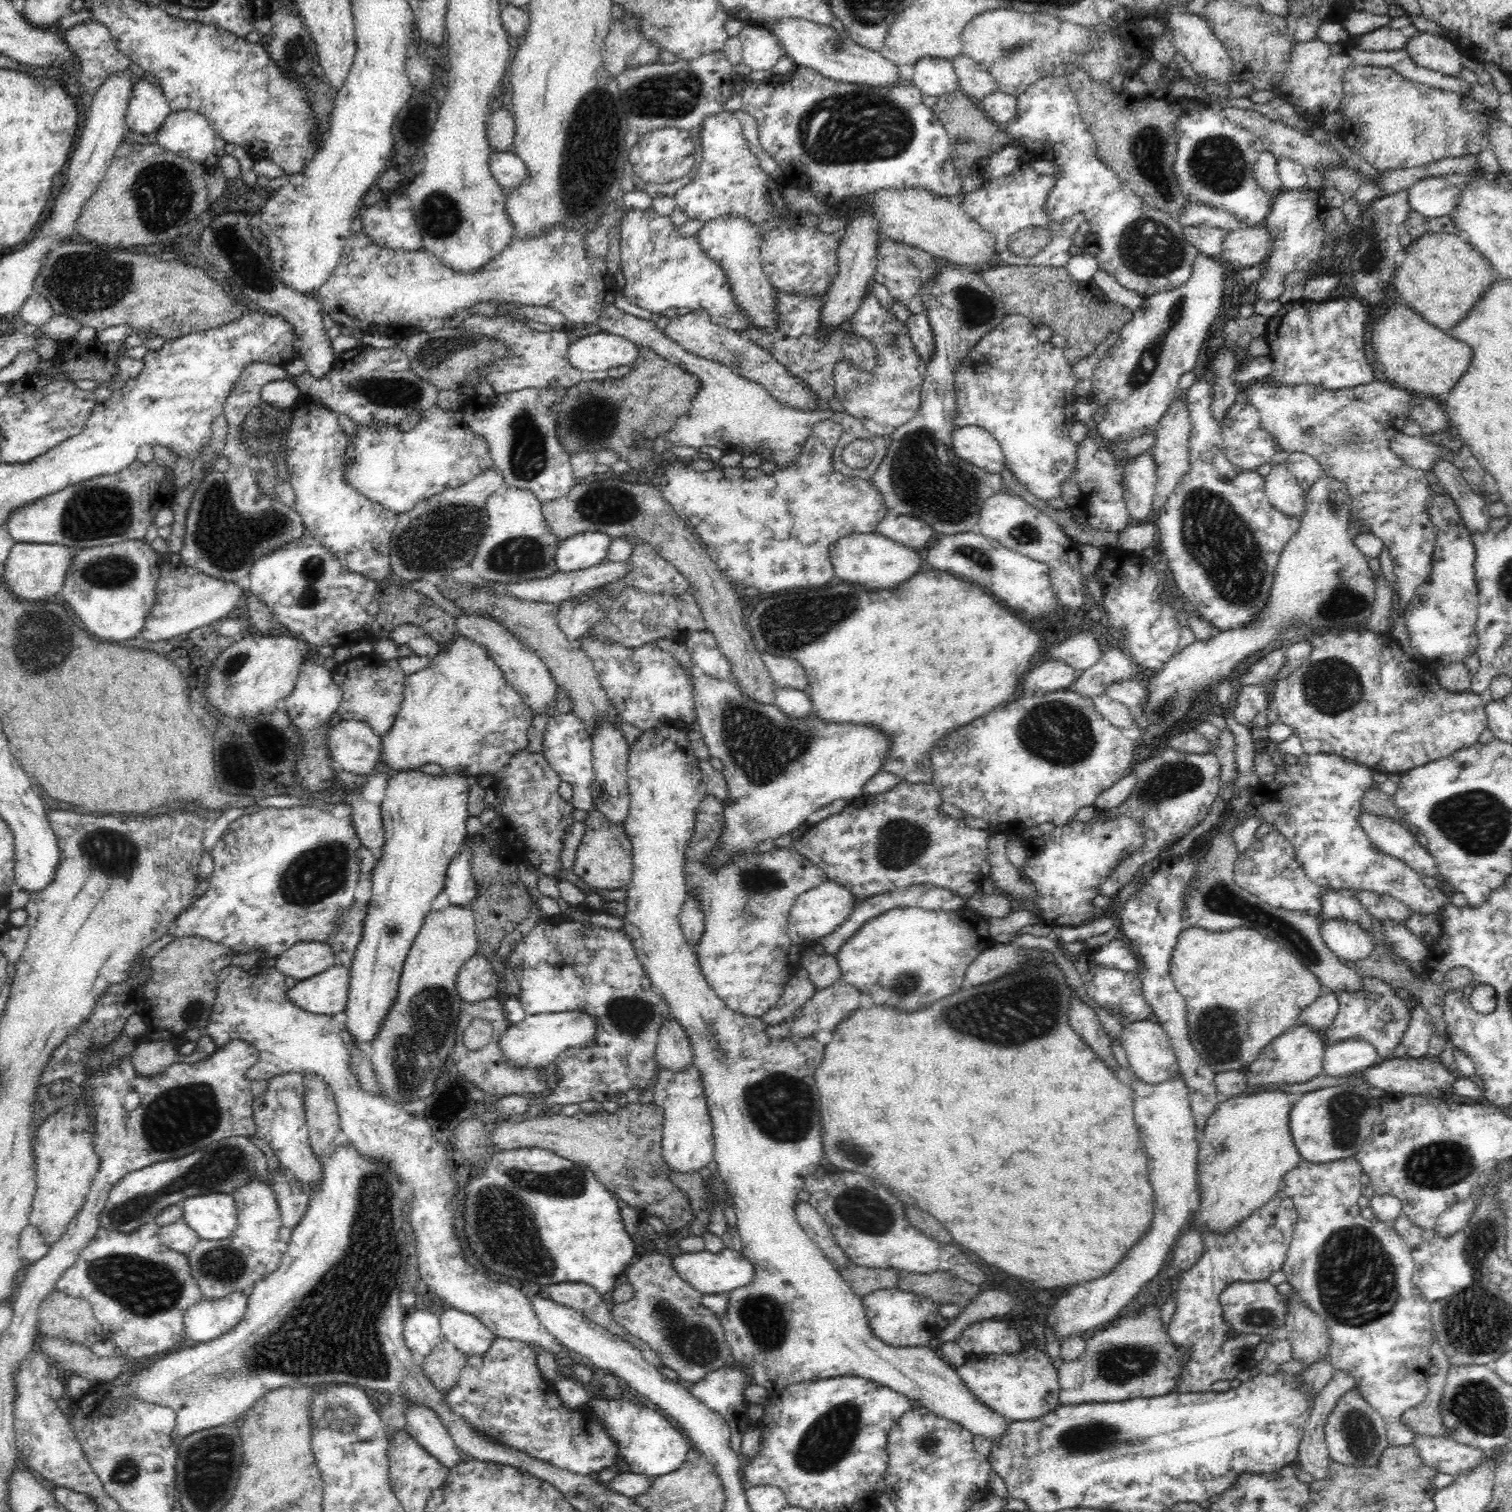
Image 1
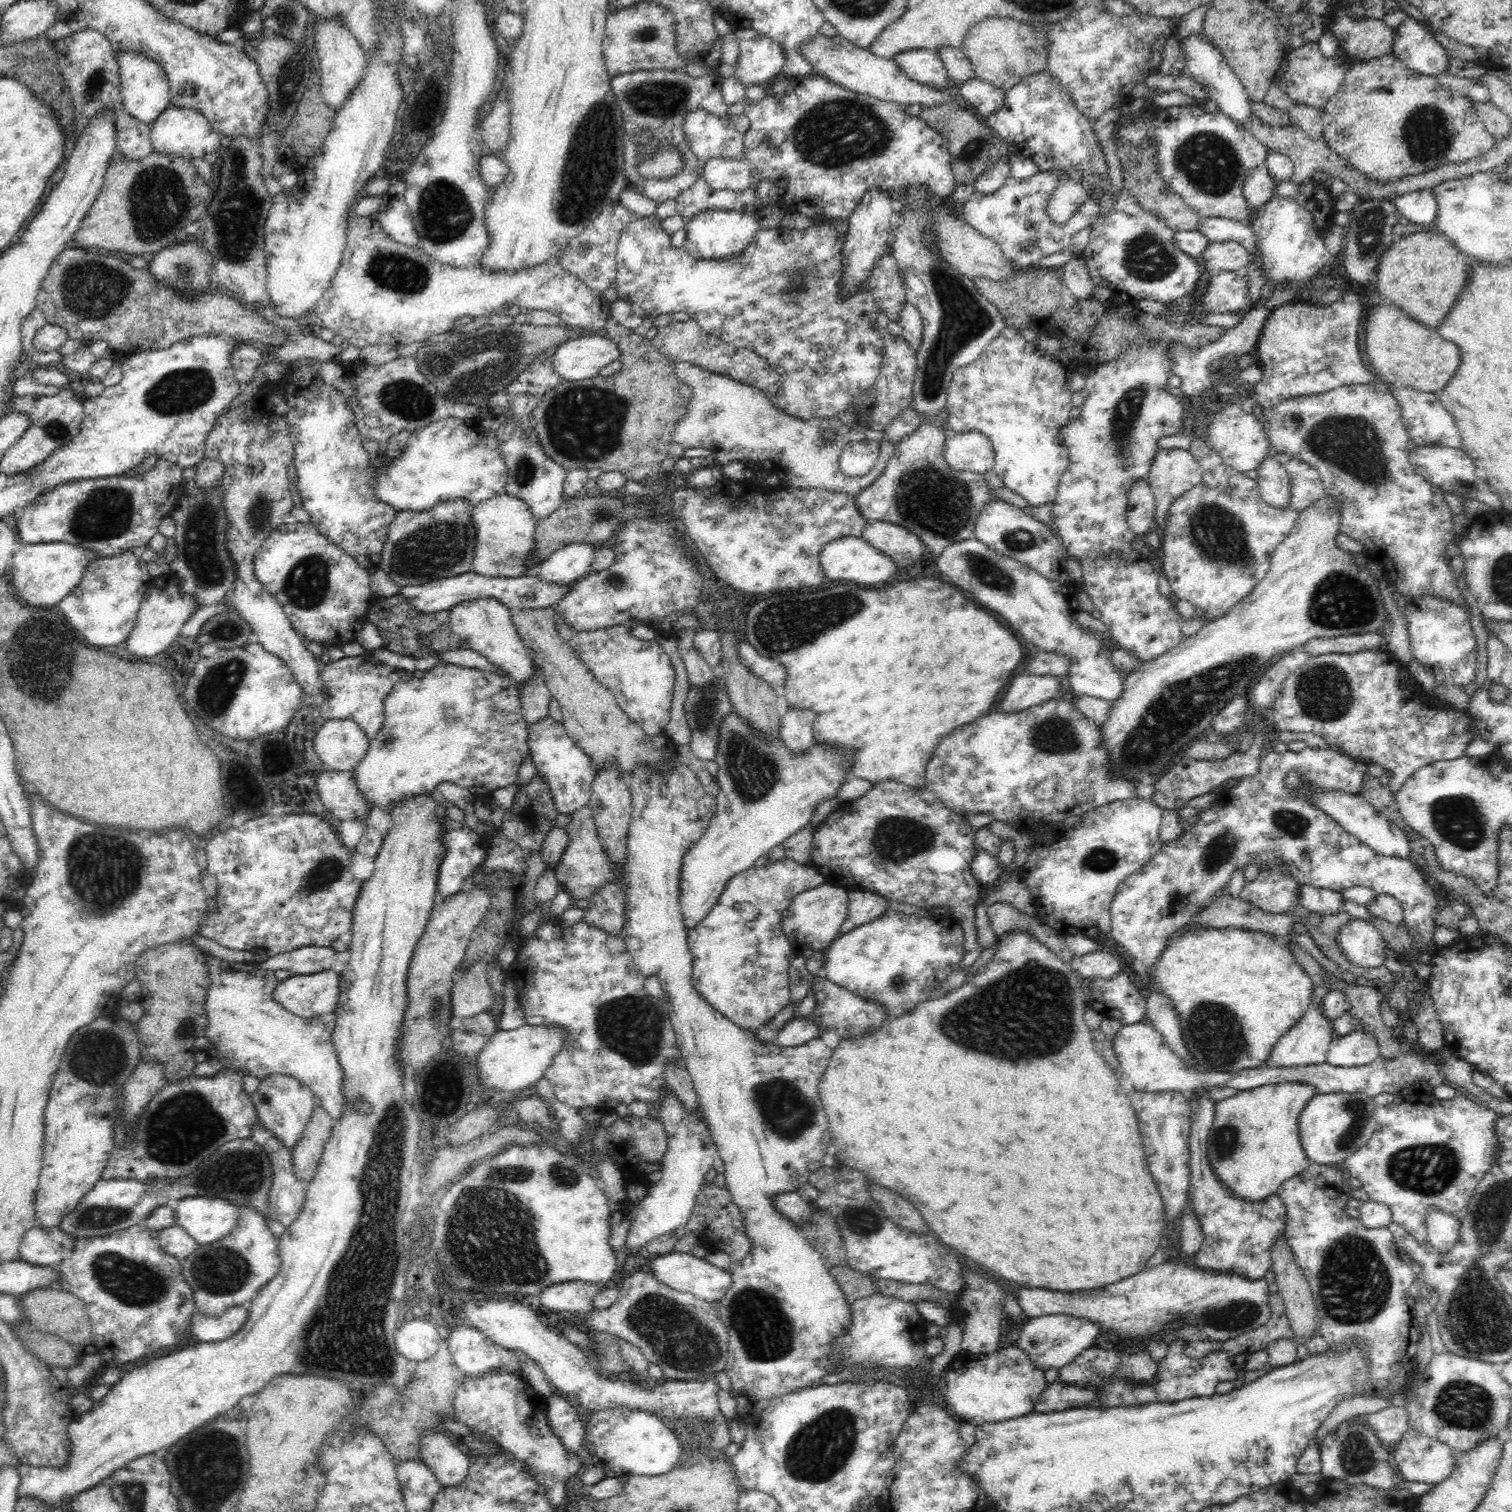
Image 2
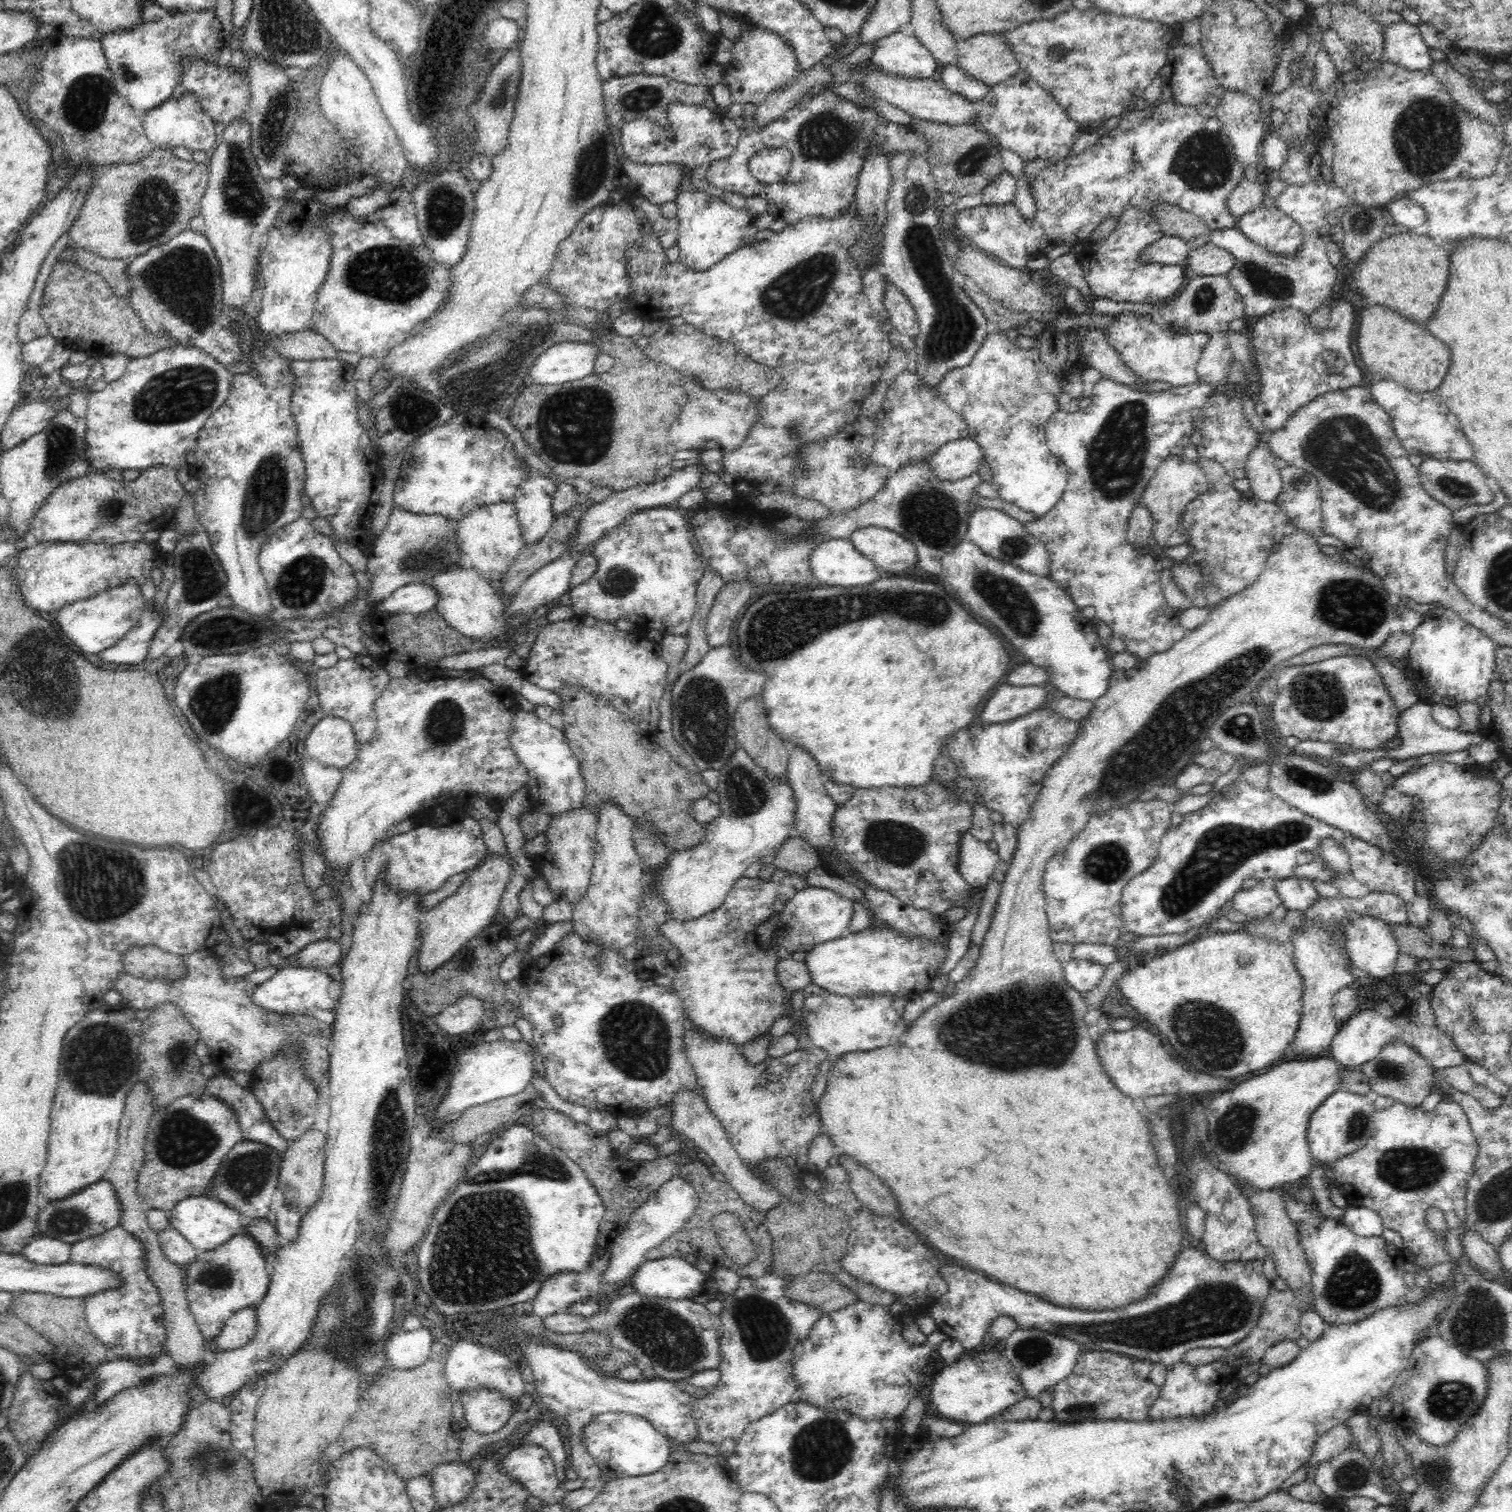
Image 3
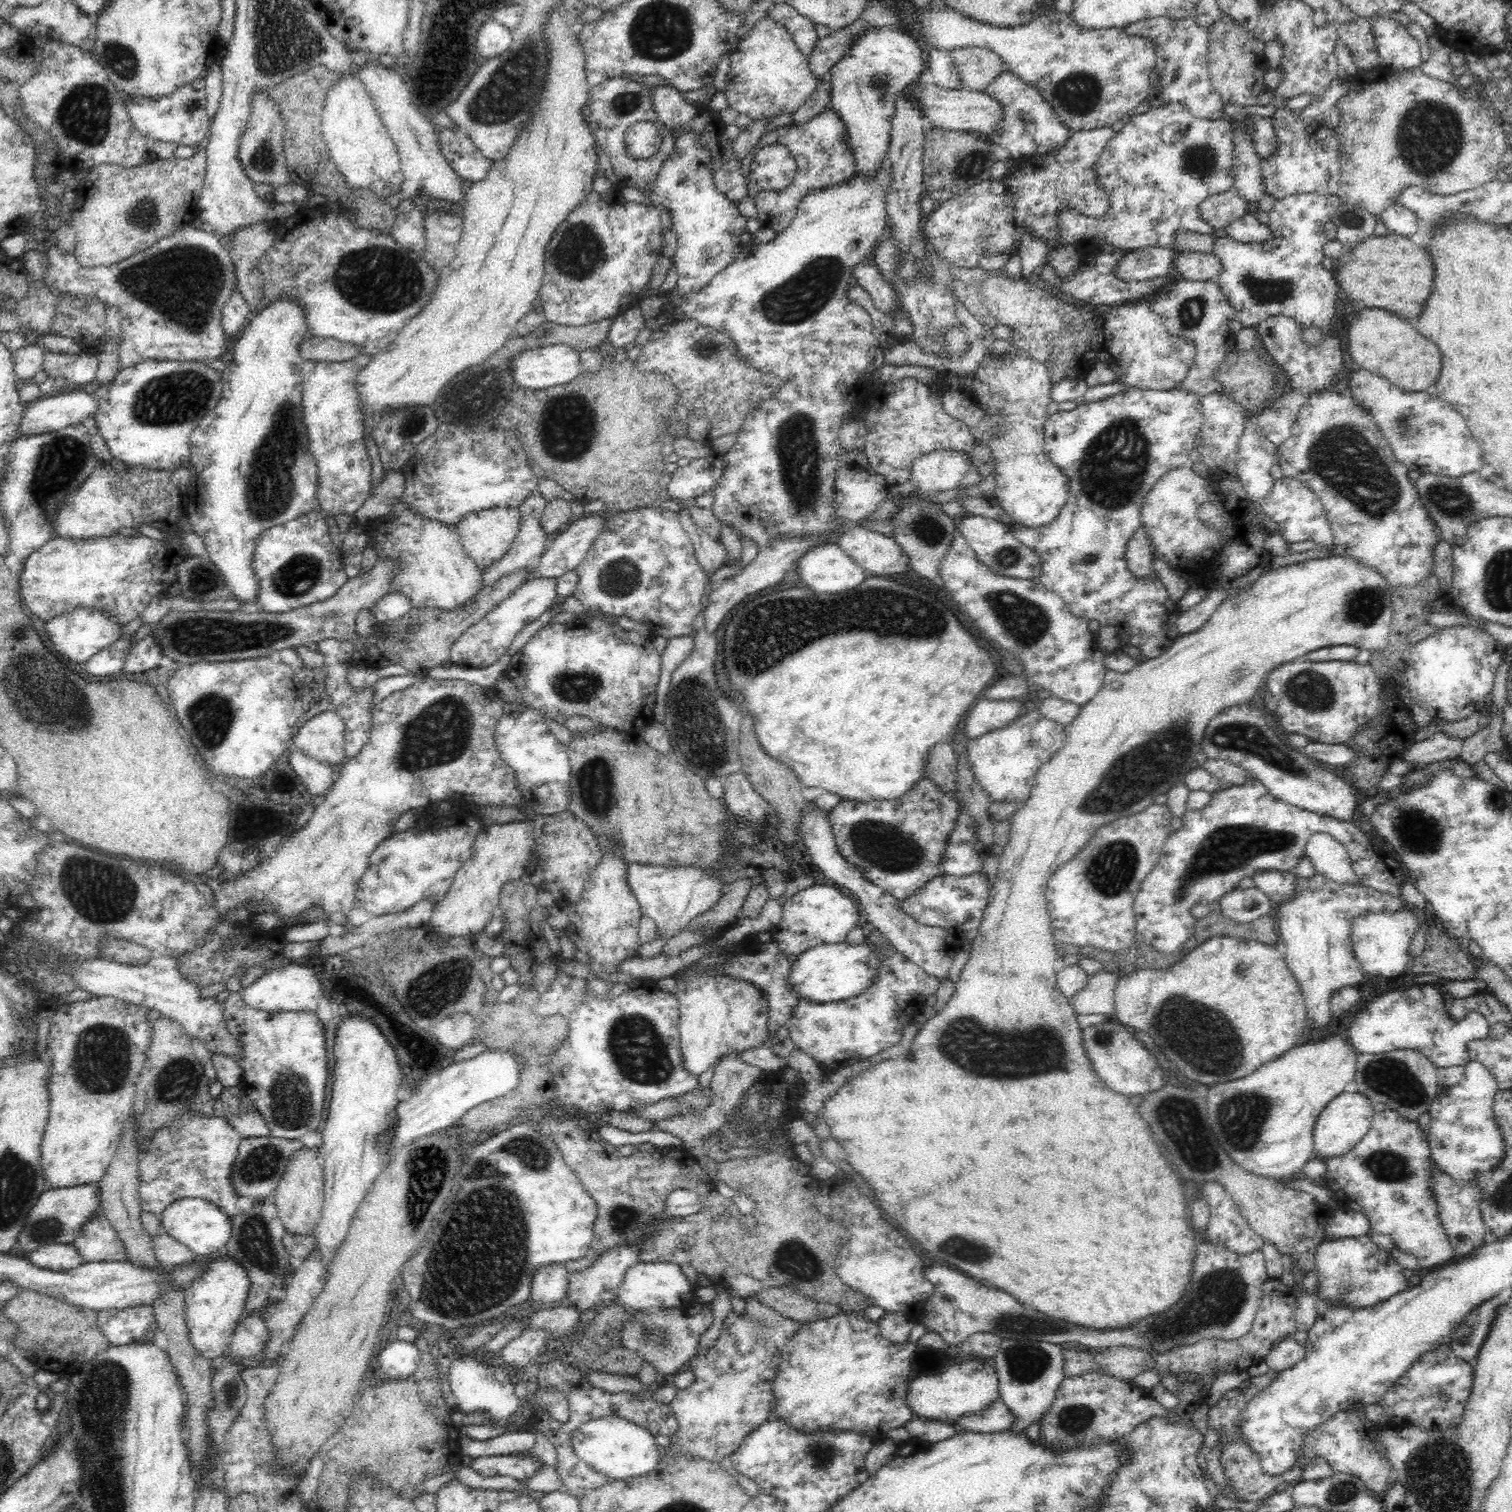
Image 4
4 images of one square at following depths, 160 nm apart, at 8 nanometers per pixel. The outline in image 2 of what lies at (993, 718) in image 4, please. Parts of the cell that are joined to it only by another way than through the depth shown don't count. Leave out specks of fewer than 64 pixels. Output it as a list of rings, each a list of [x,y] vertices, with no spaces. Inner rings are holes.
[[[1024,672],[1015,674],[1009,682],[1008,690],[1004,692],[1004,698],[994,709],[1000,712],[1026,710],[1056,698],[1058,690],[1060,690],[1060,676]]]

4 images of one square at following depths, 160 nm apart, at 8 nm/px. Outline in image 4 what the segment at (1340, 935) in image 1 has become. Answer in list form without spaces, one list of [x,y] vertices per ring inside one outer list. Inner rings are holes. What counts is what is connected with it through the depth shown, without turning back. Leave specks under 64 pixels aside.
[[[1408,905],[1392,914],[1370,911],[1362,916],[1357,916],[1353,920],[1351,940],[1356,960],[1360,963],[1362,971],[1374,976],[1378,974],[1384,978],[1392,978],[1404,973],[1406,966],[1412,962],[1408,948],[1417,932],[1416,918],[1417,911]]]

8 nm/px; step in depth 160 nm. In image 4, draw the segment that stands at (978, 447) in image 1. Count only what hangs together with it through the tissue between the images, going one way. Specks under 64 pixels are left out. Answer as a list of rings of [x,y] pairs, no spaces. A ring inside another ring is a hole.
[[[936,450],[929,452],[929,454],[918,458],[914,462],[909,476],[910,484],[916,486],[921,492],[925,492],[925,494],[954,490],[954,488],[958,488],[966,472],[970,471],[970,466],[972,466],[970,464],[972,462],[970,455],[971,453],[965,450],[962,450],[962,452],[957,450]]]

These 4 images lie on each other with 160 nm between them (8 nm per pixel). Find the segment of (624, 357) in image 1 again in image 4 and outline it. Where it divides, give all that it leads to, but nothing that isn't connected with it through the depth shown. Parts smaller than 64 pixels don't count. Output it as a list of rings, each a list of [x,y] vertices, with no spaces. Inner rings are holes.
[[[564,344],[520,352],[514,356],[511,366],[514,384],[534,390],[568,384],[584,371],[580,351]]]

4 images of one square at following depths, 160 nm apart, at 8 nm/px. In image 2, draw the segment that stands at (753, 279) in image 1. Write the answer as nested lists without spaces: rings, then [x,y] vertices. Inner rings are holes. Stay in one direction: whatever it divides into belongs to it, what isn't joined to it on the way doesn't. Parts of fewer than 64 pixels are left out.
[[[709,210],[696,213],[685,226],[686,240],[683,247],[694,259],[729,259],[740,256],[760,229],[755,214],[736,211]]]

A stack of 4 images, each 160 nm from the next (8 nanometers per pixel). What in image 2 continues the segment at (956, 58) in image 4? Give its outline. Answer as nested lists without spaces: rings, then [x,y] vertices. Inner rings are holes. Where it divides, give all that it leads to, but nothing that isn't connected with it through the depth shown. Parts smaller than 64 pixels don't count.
[[[990,16],[970,28],[963,38],[961,51],[971,62],[976,78],[1007,91],[1027,76],[1045,72],[1047,50],[1044,26],[1032,27],[1030,21]]]

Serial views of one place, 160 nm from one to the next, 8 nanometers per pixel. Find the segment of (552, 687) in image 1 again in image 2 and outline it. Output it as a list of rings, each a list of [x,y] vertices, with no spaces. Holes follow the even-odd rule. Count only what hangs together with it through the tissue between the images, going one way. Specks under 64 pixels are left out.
[[[478,598],[478,600],[466,600],[448,611],[449,627],[468,645],[468,648],[498,665],[502,671],[506,672],[508,678],[514,679],[518,686],[533,677],[534,662],[527,655],[526,645],[522,642],[512,622],[513,611],[510,608],[500,604],[496,598]]]

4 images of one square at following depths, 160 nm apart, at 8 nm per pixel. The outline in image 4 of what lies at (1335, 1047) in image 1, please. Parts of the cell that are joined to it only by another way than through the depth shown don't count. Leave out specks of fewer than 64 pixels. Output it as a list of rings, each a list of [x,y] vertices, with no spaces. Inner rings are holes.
[[[1412,984],[1400,990],[1392,990],[1376,996],[1346,1030],[1348,1043],[1357,1054],[1383,1053],[1396,1049],[1410,1048],[1422,1052],[1438,1068],[1465,1066],[1470,1061],[1468,1043],[1486,1039],[1489,1022],[1486,1017],[1470,1012],[1463,1023],[1450,1017],[1444,1006],[1444,991],[1437,984]]]

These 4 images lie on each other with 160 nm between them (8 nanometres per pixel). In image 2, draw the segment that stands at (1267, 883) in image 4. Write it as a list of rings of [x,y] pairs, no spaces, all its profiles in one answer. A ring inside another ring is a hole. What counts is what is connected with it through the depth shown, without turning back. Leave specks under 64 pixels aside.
[[[1303,884],[1299,886],[1299,904],[1309,912],[1337,913],[1342,909],[1343,893]]]

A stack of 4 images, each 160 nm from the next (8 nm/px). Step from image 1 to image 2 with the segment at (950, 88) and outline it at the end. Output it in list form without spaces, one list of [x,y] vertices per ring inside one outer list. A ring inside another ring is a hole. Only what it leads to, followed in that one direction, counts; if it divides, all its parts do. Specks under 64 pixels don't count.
[[[919,48],[893,56],[901,69],[912,80],[926,86],[942,89],[949,76],[939,54],[930,49]]]

